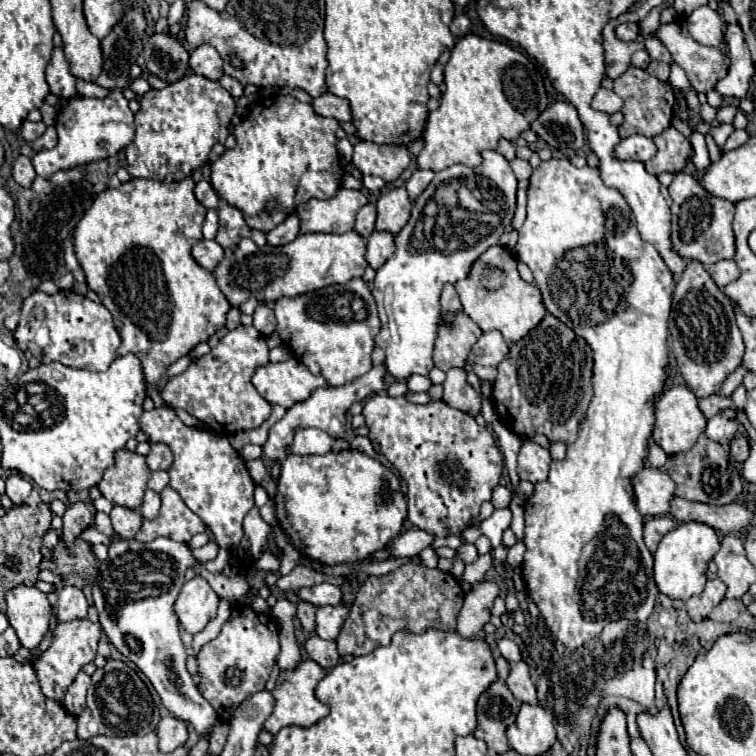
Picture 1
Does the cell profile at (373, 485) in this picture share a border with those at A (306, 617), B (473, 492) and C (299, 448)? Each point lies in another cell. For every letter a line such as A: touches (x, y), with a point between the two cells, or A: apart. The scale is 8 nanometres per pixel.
A: apart
B: touches (406, 510)
C: touches (309, 454)

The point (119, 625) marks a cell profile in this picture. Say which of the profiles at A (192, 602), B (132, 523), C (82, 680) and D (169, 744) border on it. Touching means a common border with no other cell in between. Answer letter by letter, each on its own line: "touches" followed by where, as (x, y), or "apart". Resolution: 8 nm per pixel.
A: touches (173, 606)
B: touches (115, 531)
C: apart
D: touches (178, 718)

